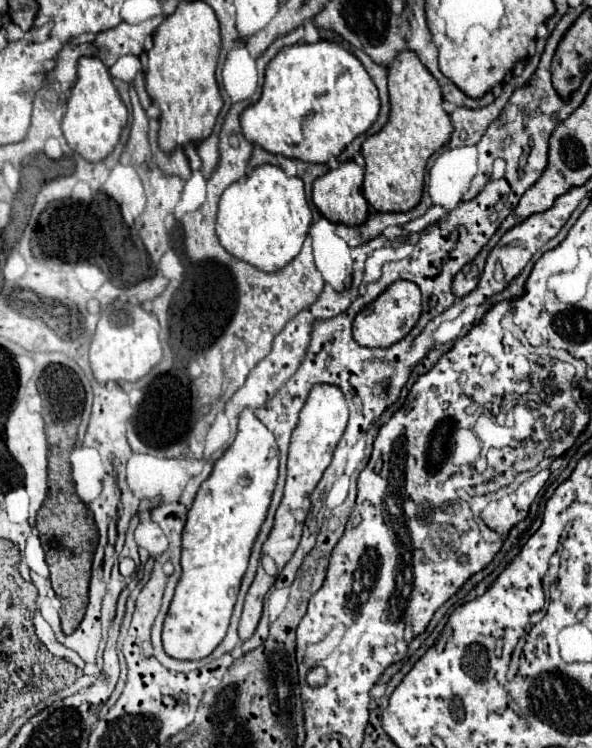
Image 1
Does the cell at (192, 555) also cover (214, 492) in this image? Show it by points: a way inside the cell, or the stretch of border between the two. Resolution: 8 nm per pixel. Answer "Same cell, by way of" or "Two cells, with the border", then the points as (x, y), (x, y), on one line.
Same cell, by way of (195, 553), (224, 520)

